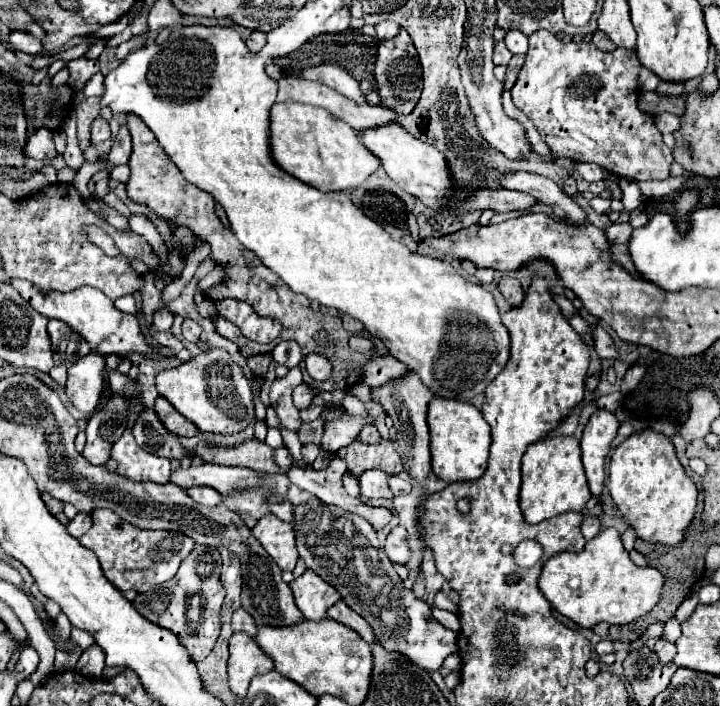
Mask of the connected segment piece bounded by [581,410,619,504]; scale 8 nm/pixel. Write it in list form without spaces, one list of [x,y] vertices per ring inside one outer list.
[[[597,410],[581,438],[581,450],[583,450],[583,466],[587,474],[587,484],[591,488],[591,494],[601,500],[603,504],[603,484],[605,484],[605,458],[611,450],[611,442],[617,436],[619,420],[613,412]]]

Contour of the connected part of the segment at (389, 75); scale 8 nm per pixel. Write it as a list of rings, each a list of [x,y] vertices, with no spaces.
[[[403,28],[395,38],[385,40],[385,42],[379,44],[373,74],[375,74],[375,84],[377,84],[381,104],[385,108],[391,108],[391,110],[399,112],[399,114],[411,114],[413,108],[417,106],[423,84],[421,84],[421,64],[419,64],[417,50],[411,42],[411,36]]]

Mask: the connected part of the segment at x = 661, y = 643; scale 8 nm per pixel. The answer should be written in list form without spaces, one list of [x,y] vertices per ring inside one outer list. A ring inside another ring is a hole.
[[[663,638],[657,640],[657,644],[655,644],[655,654],[659,656],[661,664],[669,664],[669,662],[673,662],[675,652],[677,652],[677,648],[675,648],[673,642],[667,642],[667,640],[663,640]]]

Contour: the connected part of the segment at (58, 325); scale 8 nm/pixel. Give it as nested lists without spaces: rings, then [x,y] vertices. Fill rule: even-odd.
[[[49,320],[47,332],[49,332],[51,344],[53,344],[53,362],[55,362],[55,366],[69,368],[79,358],[83,358],[85,354],[91,352],[89,344],[61,320]]]

